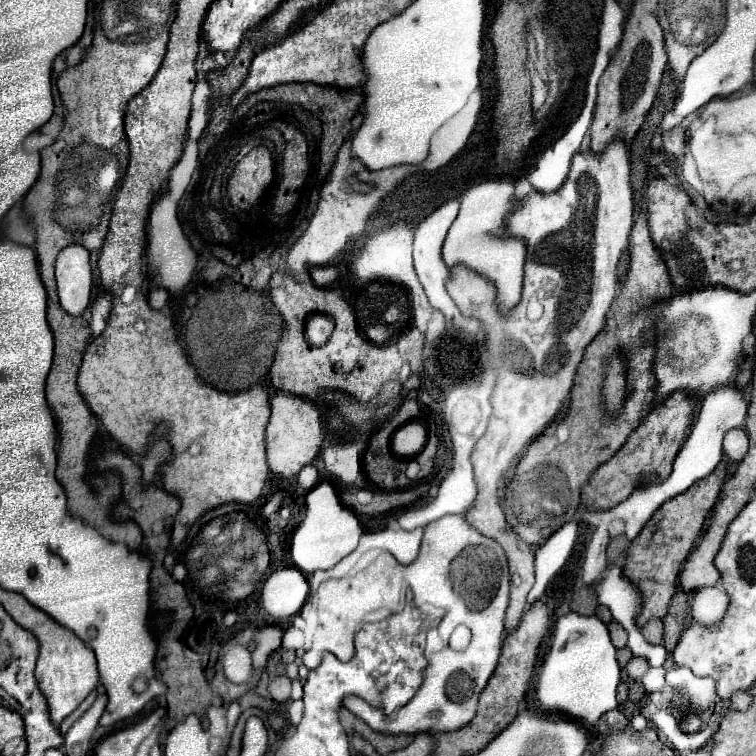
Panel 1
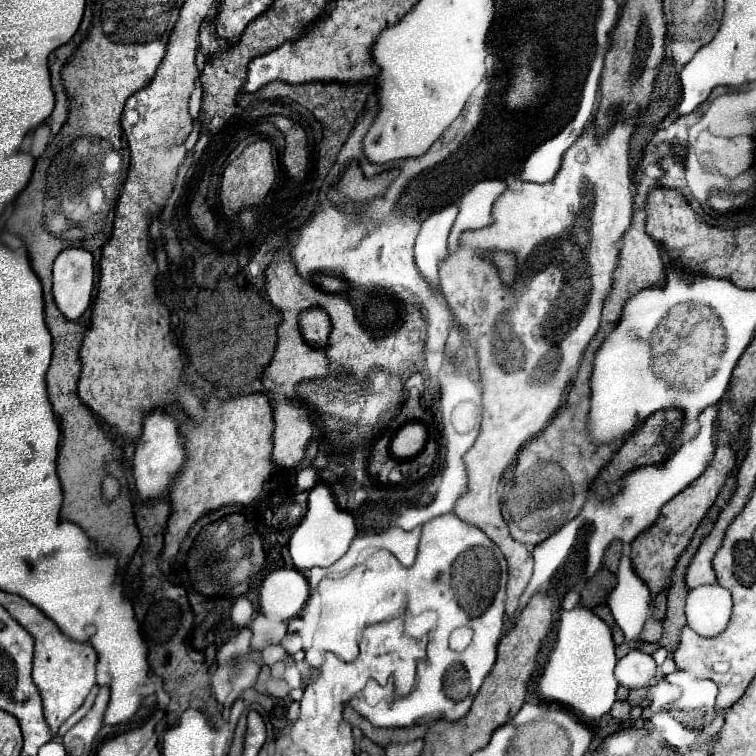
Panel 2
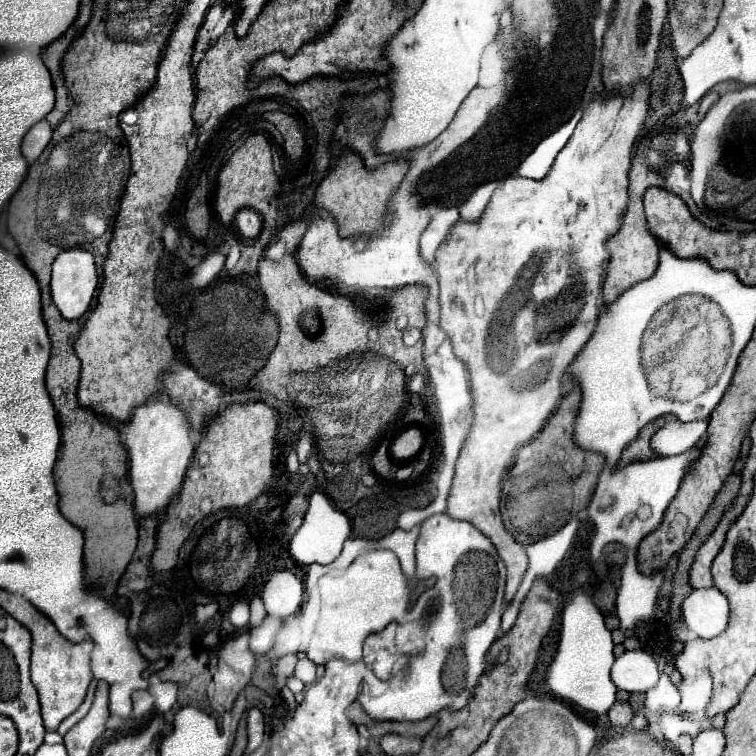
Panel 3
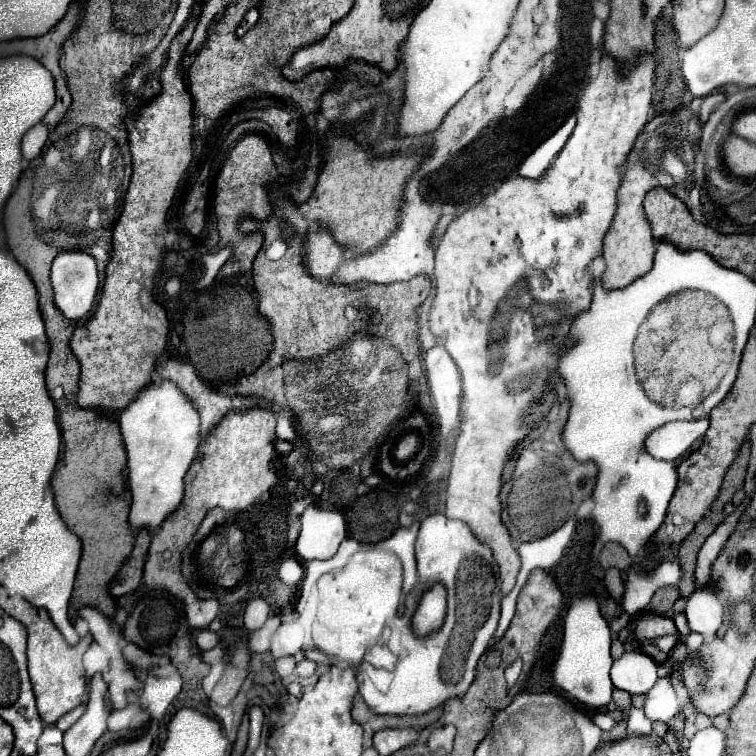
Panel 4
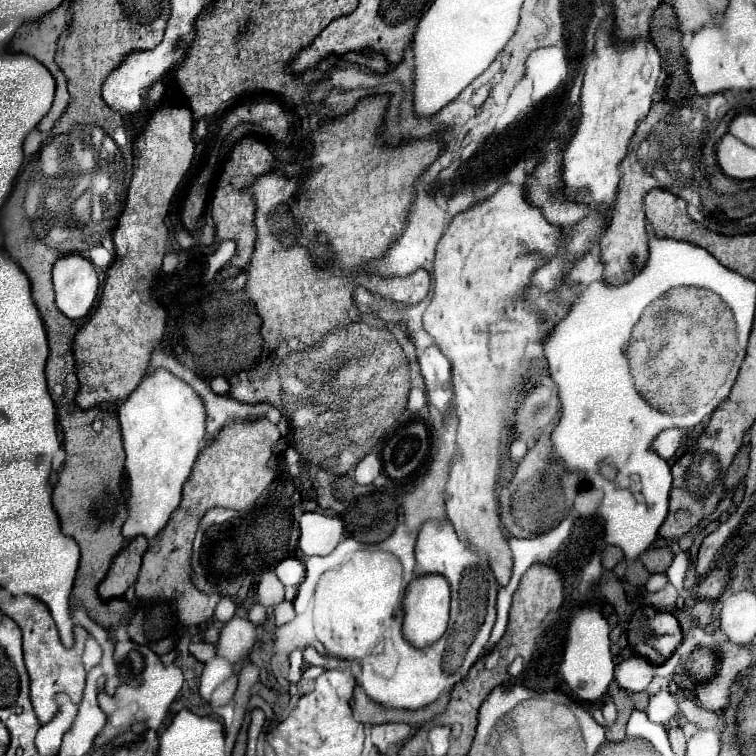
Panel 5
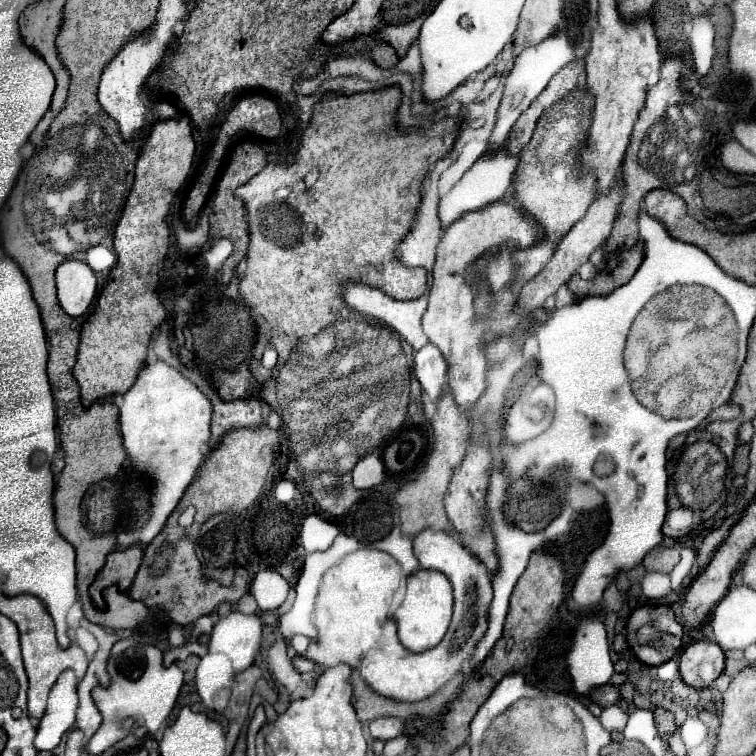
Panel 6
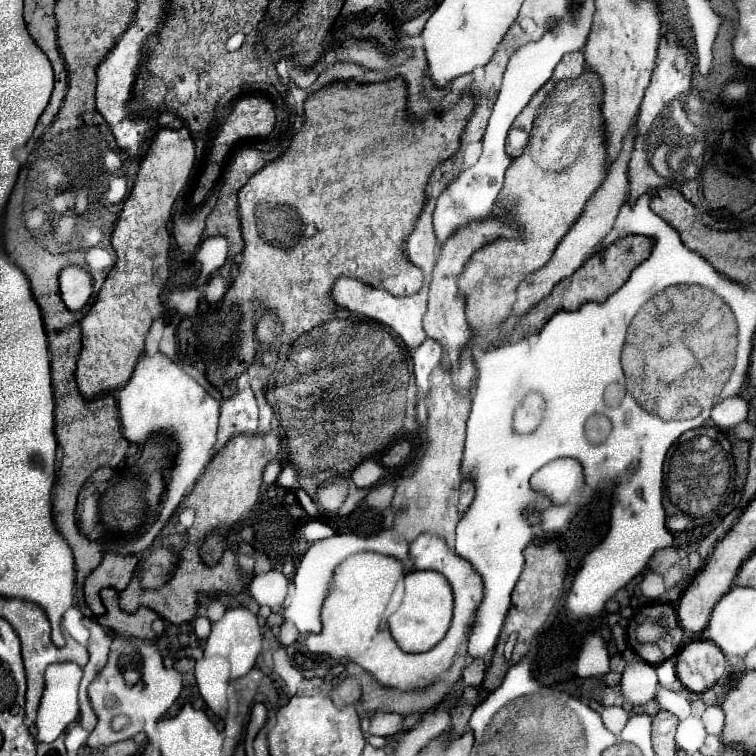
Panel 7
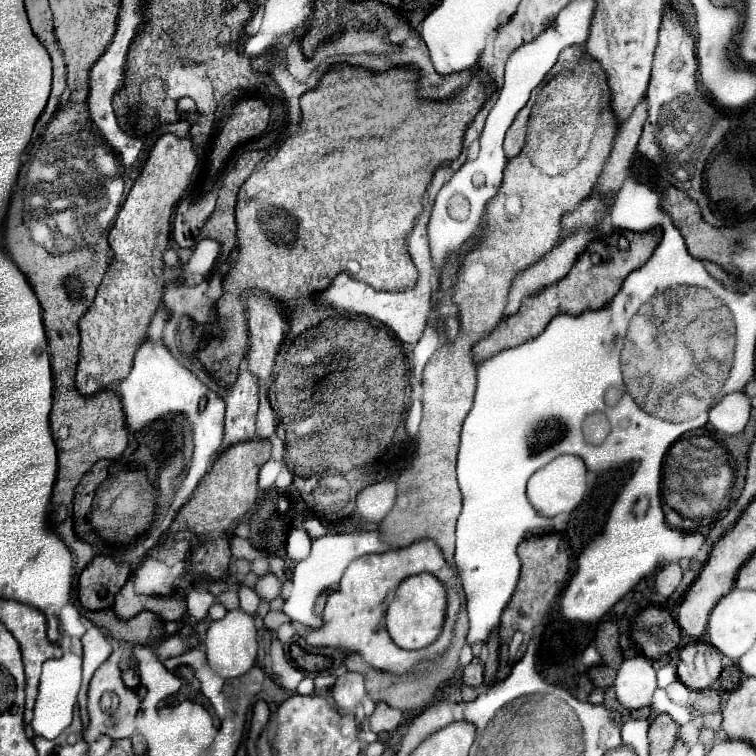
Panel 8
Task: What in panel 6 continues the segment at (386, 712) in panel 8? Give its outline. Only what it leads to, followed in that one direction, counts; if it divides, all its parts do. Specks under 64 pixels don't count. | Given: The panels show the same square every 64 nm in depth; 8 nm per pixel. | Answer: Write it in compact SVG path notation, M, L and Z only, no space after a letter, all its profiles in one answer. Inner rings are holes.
M378 718L370 722L370 734L374 740L388 742L392 738L402 736L404 732L404 722L400 718Z

